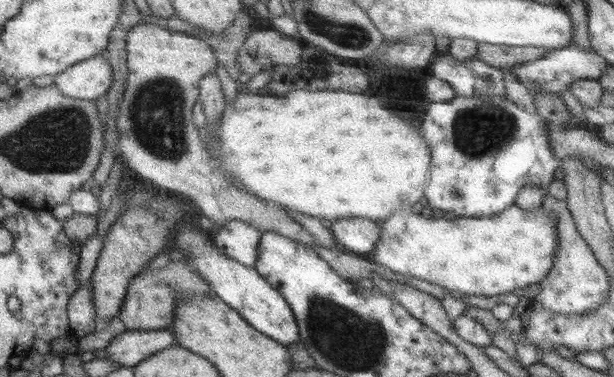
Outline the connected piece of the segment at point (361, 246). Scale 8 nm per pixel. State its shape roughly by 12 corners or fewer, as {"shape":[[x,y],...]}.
{"shape":[[367,218],[331,221],[346,252],[370,252],[381,227]]}

